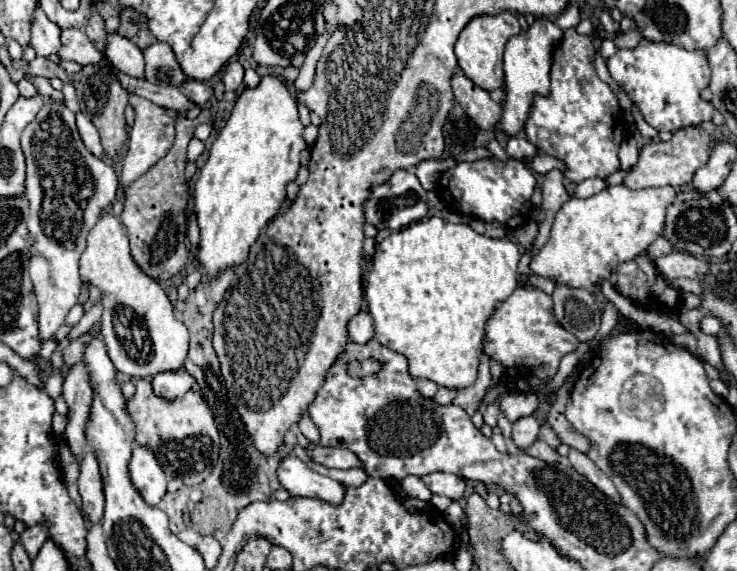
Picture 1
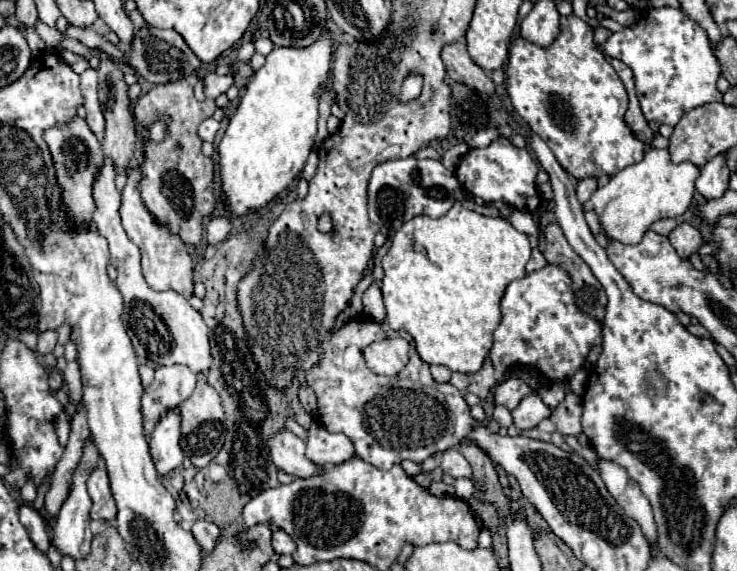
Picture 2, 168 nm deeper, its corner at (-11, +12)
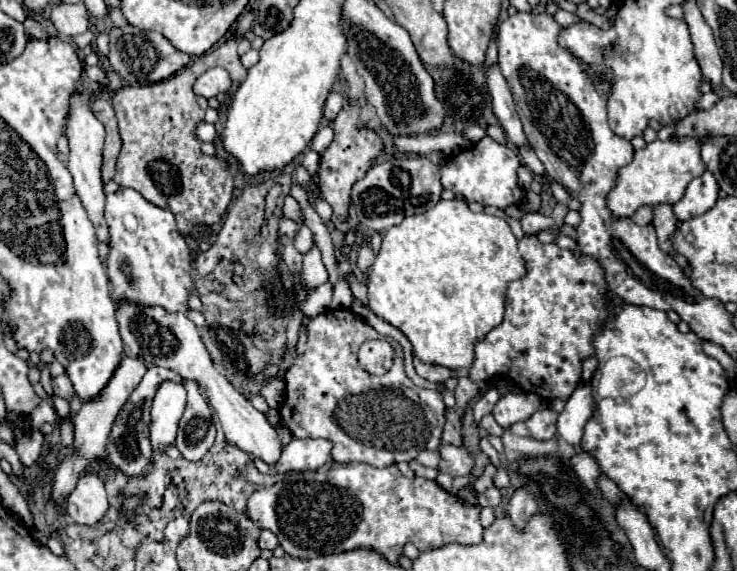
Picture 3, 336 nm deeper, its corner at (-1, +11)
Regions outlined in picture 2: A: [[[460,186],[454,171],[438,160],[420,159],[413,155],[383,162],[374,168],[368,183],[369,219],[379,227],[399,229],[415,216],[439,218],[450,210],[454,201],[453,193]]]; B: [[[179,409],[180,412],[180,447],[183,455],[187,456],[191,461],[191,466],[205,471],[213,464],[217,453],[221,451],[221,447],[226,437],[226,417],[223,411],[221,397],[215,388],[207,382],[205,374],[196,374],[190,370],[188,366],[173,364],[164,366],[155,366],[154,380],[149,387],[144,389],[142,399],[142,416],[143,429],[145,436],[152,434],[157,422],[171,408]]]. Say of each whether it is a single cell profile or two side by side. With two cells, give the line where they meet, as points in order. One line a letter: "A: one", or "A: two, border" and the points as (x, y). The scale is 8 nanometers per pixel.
A: one
B: two, border (197, 374), (195, 387), (190, 395), (176, 406)

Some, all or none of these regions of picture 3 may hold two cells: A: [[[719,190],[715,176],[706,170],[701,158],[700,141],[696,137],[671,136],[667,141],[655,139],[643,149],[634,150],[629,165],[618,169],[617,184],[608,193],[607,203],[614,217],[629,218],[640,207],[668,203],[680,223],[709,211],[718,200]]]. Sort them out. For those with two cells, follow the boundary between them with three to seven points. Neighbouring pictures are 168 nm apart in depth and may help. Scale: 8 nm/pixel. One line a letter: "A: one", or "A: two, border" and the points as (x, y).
A: two, border (705, 169), (686, 186), (682, 196), (671, 205)

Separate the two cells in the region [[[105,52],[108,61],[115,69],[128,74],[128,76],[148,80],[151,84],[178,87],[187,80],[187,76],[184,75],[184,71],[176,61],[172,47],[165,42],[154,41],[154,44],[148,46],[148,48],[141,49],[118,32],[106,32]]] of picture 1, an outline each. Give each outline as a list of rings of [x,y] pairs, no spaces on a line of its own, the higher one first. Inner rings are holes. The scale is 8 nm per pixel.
[[[106,32],[105,52],[108,61],[115,67],[134,78],[145,79],[143,49],[121,36],[118,32]]]
[[[154,41],[154,44],[143,49],[143,56],[145,80],[151,84],[178,87],[187,80],[169,44]]]

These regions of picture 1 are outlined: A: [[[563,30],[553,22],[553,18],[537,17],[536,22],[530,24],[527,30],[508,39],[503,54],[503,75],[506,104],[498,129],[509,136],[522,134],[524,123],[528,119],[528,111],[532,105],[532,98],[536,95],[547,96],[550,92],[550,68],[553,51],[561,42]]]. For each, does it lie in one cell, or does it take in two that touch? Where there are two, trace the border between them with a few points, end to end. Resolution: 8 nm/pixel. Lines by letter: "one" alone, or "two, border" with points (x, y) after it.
A: one

